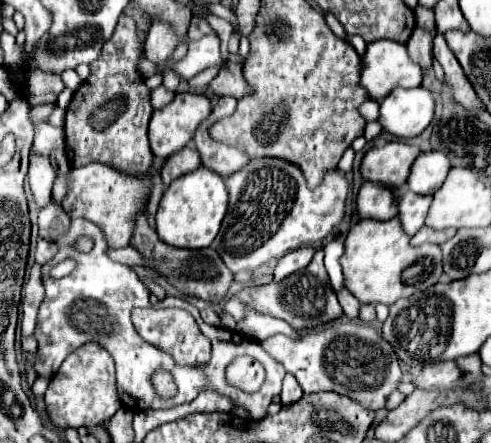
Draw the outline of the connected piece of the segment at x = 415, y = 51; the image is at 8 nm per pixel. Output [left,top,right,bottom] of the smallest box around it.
[407,26,433,70]

